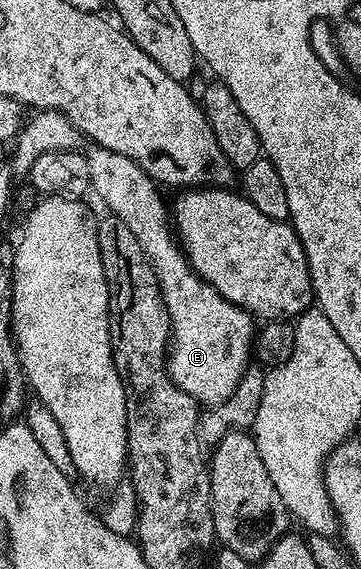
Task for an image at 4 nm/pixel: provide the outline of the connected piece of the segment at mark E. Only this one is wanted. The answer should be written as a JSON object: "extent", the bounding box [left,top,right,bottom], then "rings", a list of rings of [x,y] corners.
{"extent":[85,145,257,407],"rings":[[[97,145],[90,149],[85,154],[91,177],[90,189],[111,209],[108,211],[114,217],[129,224],[141,248],[145,248],[145,256],[159,280],[171,321],[167,370],[172,380],[204,407],[229,400],[237,384],[241,384],[243,371],[252,361],[253,347],[257,342],[256,319],[248,310],[225,300],[217,288],[195,273],[173,233],[168,203],[166,206],[162,196],[155,191],[155,179],[150,178],[129,156],[109,152]]]}

